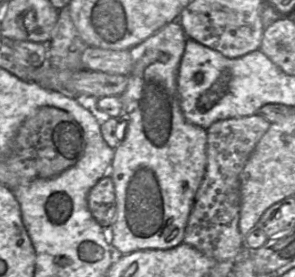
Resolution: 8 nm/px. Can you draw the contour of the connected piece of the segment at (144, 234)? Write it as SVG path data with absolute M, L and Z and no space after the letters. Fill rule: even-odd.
M173 21L137 46L130 49L133 60L133 69L128 75L128 85L122 95L120 95L122 110L118 119L121 123L121 141L114 149L114 158L108 172L114 182L117 205L116 219L113 225L109 227L111 230L111 245L123 255L140 250L170 249L183 243L189 215L195 202L195 196L206 172L207 130L198 125L192 124L185 119L180 107L180 99L177 90L178 71L185 50L186 40L187 36L183 27L178 21Z

